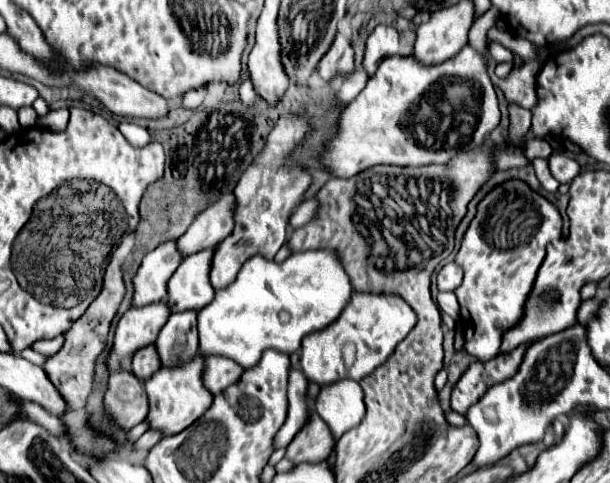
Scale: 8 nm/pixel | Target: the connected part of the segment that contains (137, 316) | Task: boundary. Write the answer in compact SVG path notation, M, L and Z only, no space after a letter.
M167 299L149 303L145 307L131 307L119 321L109 357L109 369L117 371L119 361L125 355L133 355L137 349L153 343L161 331L161 325L171 317Z

